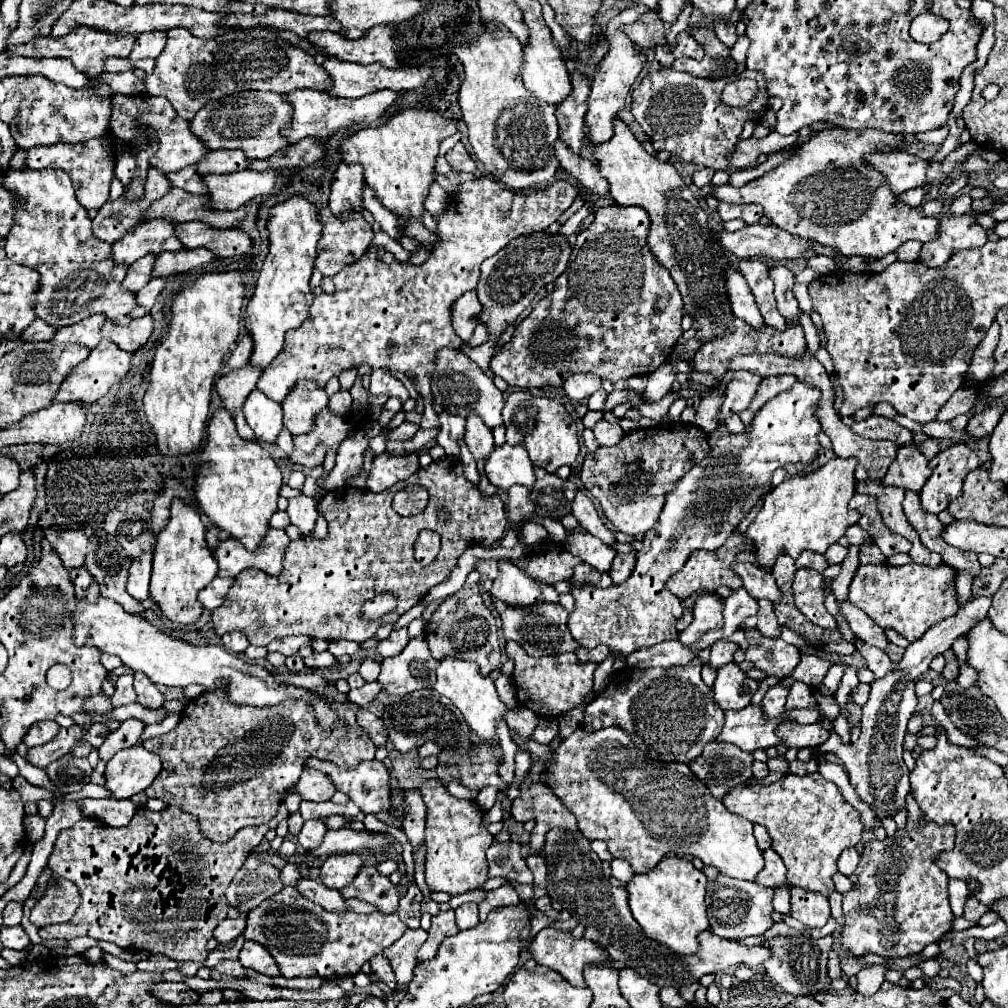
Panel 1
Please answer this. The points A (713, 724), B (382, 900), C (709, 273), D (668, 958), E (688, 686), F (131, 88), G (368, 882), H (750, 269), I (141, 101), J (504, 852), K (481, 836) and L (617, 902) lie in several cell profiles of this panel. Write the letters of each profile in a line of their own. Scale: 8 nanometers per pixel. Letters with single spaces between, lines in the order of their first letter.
A E
B G
C
D L
F
H
I
J
K

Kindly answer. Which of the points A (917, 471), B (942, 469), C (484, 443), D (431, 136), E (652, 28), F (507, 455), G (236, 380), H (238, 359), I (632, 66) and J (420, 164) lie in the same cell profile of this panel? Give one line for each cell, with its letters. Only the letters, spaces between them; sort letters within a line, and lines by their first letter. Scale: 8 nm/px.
A
B
C
D J
E
F
G
H
I

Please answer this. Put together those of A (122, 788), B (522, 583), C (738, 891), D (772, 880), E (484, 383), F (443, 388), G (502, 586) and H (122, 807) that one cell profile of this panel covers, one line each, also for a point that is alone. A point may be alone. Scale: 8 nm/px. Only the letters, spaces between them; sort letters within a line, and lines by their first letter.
A
B G
C
D
E F
H

